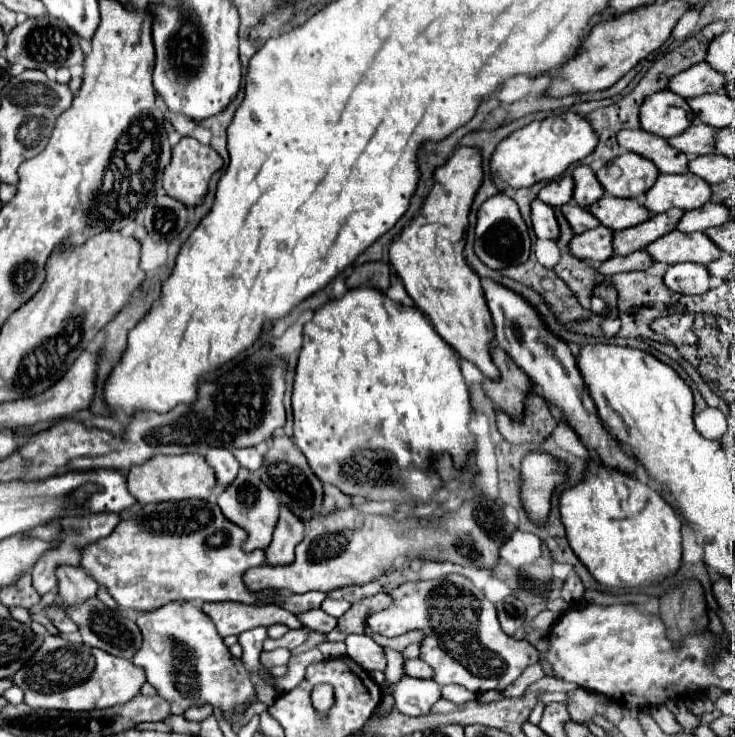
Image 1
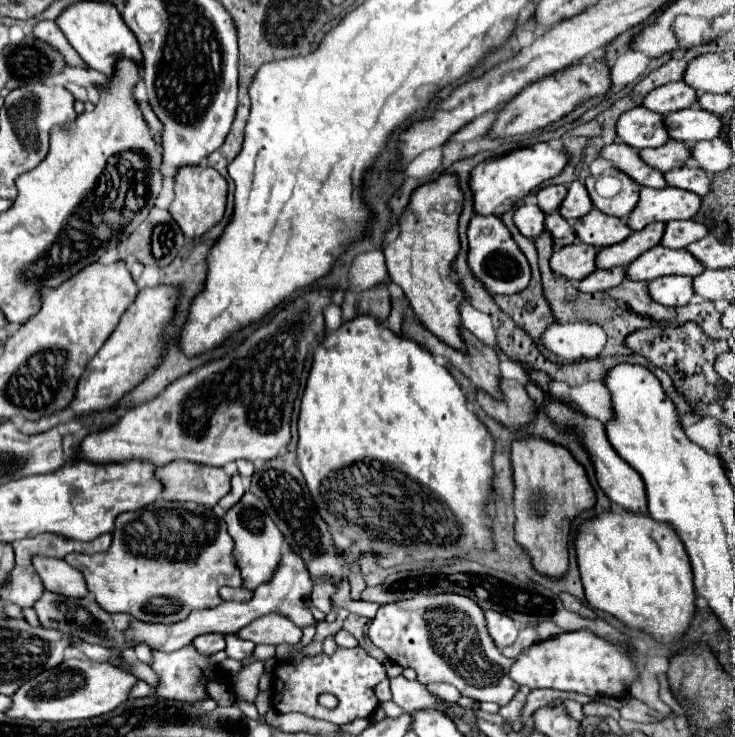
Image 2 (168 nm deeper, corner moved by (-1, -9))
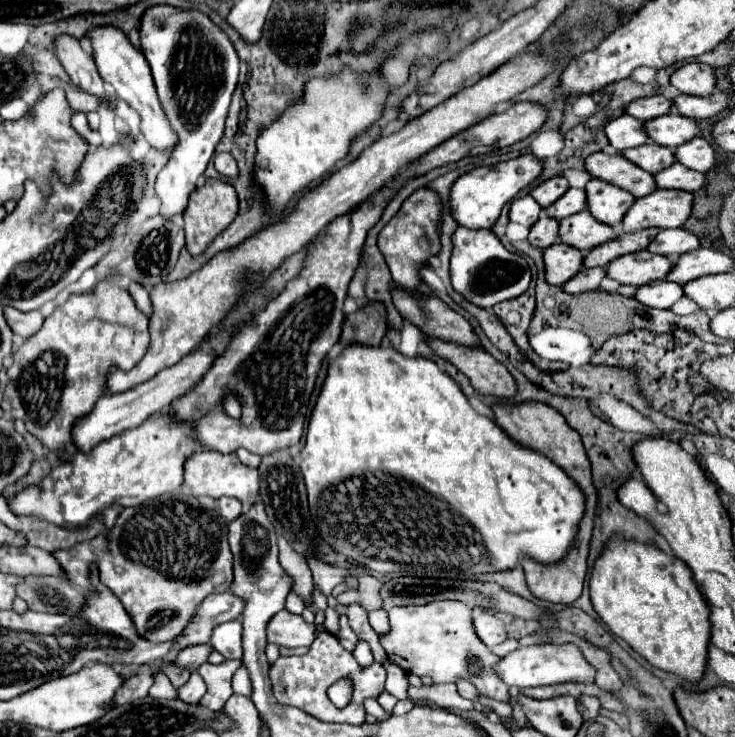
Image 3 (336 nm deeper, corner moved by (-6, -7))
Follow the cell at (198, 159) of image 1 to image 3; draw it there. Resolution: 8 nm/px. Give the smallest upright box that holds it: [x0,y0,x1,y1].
[184,180,238,256]

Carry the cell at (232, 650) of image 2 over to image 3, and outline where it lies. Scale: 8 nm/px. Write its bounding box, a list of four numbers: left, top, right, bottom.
[210,620,242,658]

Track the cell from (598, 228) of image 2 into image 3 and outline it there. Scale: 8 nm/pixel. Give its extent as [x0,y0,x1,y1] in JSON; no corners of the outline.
[558,210,616,254]

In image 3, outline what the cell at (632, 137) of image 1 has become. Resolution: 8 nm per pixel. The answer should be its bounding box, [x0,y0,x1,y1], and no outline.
[584,152,656,198]

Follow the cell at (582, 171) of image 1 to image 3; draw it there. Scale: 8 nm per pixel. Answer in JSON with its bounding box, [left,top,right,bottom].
[546,188,586,220]

